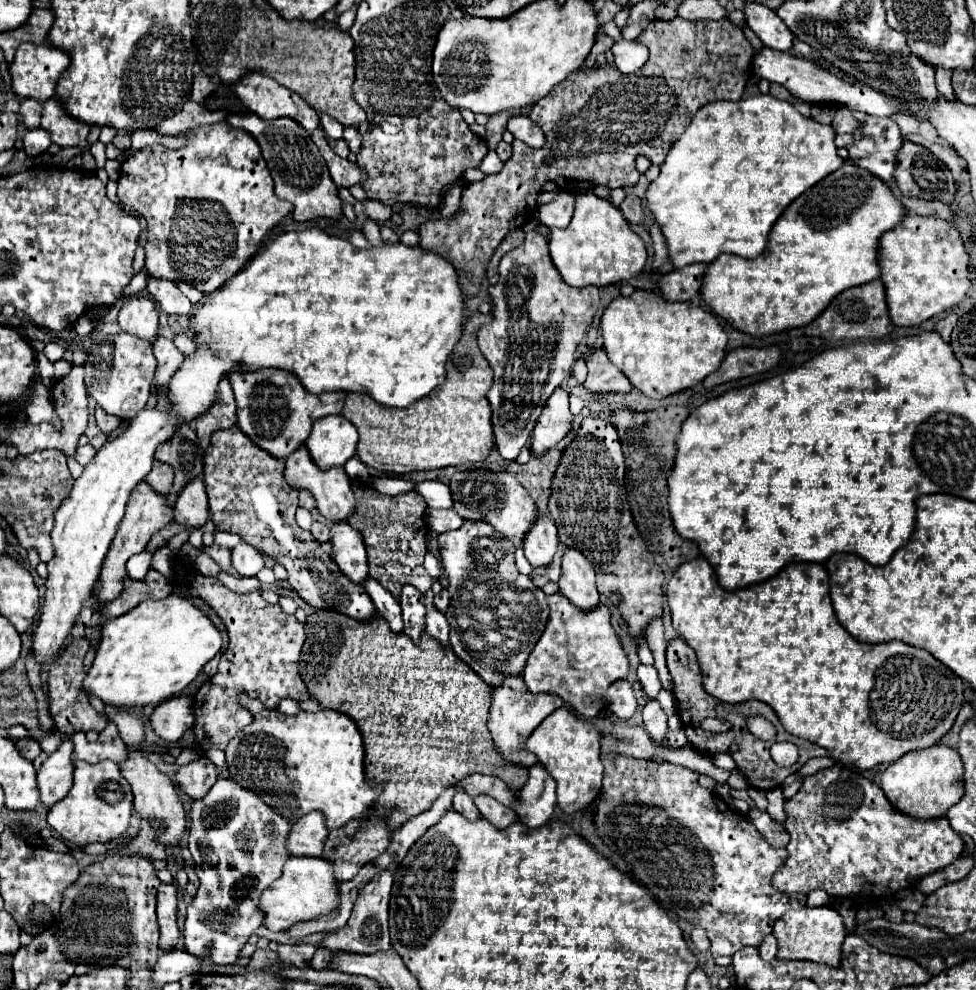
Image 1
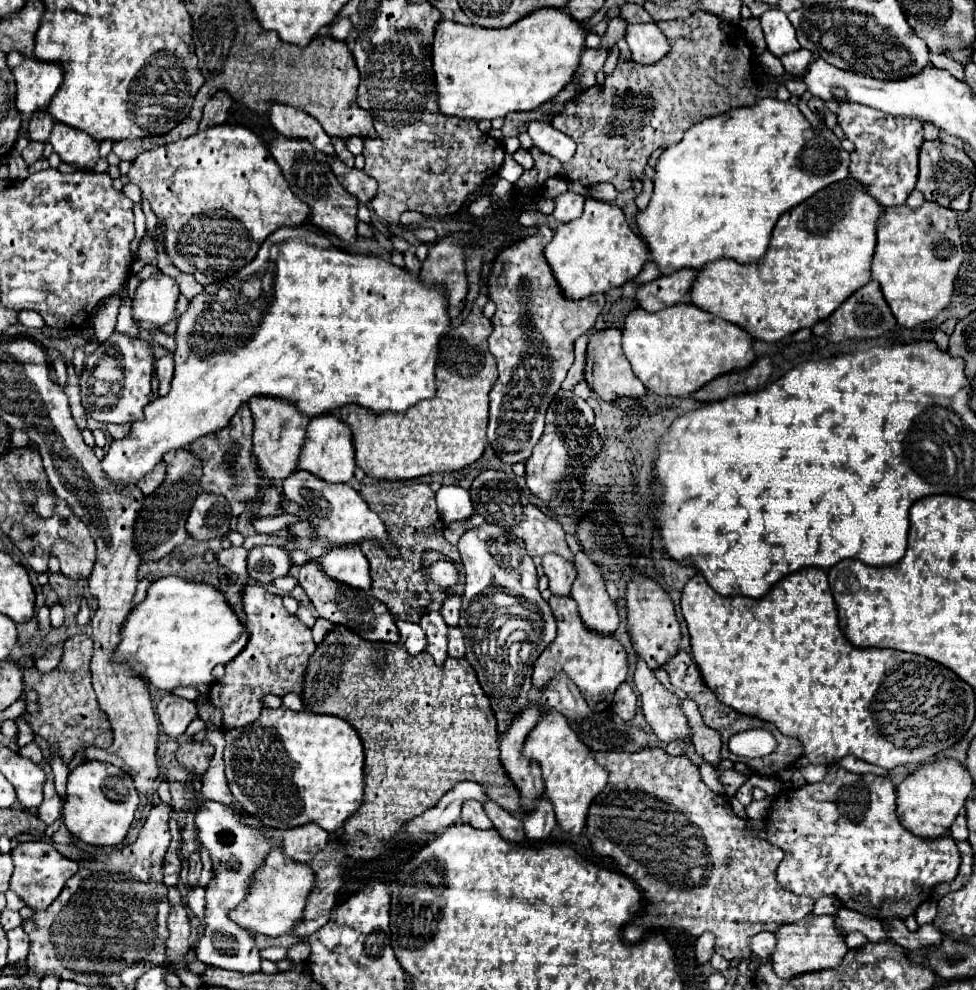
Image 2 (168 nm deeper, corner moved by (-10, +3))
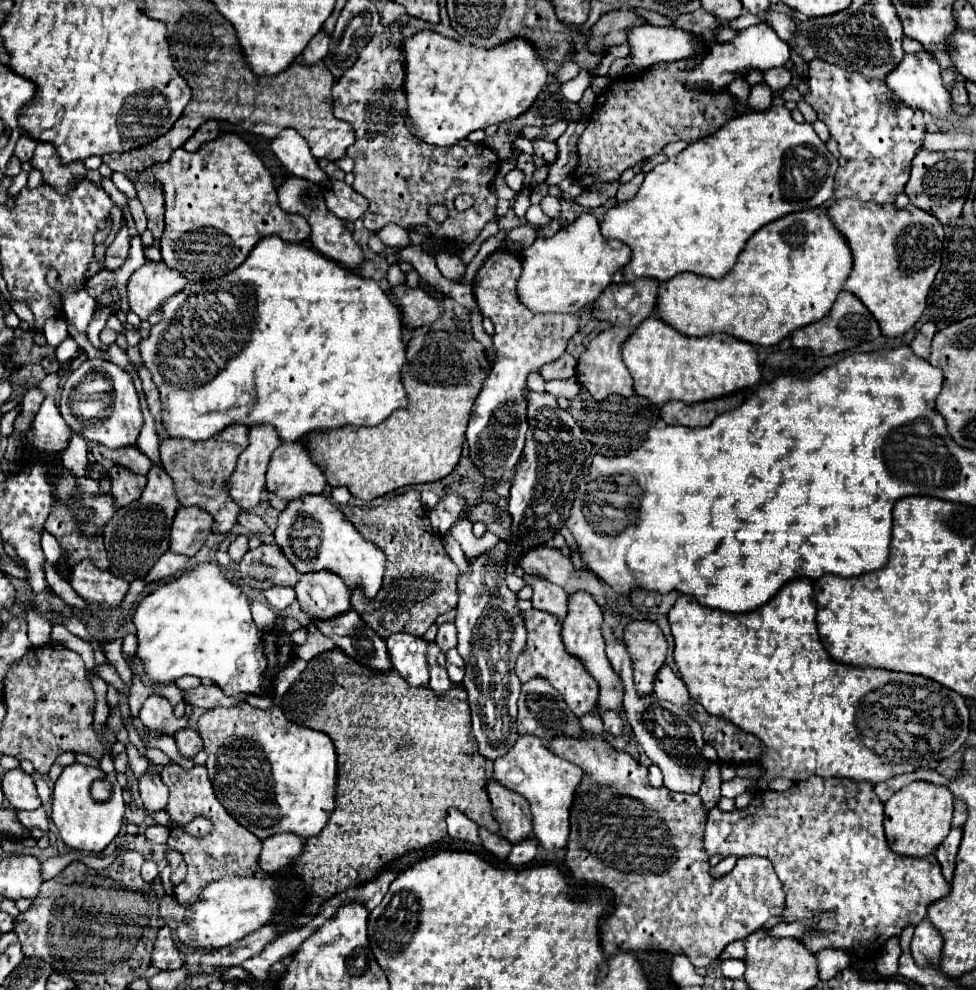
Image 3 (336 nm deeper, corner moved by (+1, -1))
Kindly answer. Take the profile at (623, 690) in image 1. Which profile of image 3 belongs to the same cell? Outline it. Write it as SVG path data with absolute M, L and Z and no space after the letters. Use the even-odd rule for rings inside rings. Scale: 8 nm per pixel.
M605 712L603 716L603 728L605 732L613 734L613 736L621 736L623 734L623 718L617 712Z

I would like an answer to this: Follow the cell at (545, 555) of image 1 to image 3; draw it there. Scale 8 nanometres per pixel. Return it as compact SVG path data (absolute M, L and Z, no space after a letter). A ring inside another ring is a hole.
M525 574L523 580L529 582L533 588L533 598L531 598L533 608L549 612L549 614L557 616L559 620L563 620L567 616L569 596L565 596L565 592L561 592L561 588L557 588L557 584L549 584L549 580L533 580L533 576L529 576L529 574Z

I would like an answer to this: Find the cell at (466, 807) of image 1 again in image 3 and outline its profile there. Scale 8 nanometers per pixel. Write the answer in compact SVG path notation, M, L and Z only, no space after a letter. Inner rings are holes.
M455 810L447 812L447 832L449 832L449 836L453 840L461 840L461 842L469 842L469 844L479 844L477 830L479 830L479 826L473 824L461 812L455 812Z

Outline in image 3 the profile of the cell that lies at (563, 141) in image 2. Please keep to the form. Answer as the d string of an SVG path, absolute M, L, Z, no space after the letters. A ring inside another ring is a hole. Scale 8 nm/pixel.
M541 138L533 142L533 148L535 148L535 154L539 158L543 158L547 164L553 164L555 158L557 158L557 152L559 152L555 142L547 142L547 140L541 140Z

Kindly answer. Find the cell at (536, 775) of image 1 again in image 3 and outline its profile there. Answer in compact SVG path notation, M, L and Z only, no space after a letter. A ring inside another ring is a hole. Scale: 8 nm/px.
M523 840L523 842L519 842L519 844L515 844L511 848L511 854L507 856L507 862L511 866L525 866L525 864L529 864L533 860L535 852L537 852L535 840Z

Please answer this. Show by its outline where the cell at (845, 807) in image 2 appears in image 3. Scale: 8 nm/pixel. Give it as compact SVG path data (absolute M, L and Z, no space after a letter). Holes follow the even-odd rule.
M811 776L807 780L801 780L801 782L795 782L789 790L785 792L771 792L771 790L757 790L753 794L753 800L747 808L743 810L731 810L731 812L723 812L719 808L713 808L709 814L707 814L707 828L705 828L705 834L703 834L703 842L705 842L705 852L709 856L721 856L721 858L727 858L727 856L737 856L737 858L743 858L743 856L763 856L767 858L781 884L783 884L783 890L785 890L785 908L783 912L779 914L779 918L783 918L785 922L801 922L801 920L813 920L813 932L807 932L801 942L803 946L811 952L811 954L819 954L821 950L825 948L839 948L839 950L845 950L849 954L855 954L859 958L871 958L871 956L877 956L879 952L883 952L885 944L889 938L893 936L901 936L901 932L907 928L907 926L915 926L919 924L923 918L927 918L927 908L945 898L949 892L951 892L951 886L949 882L943 878L941 874L941 866L939 864L933 864L929 858L907 858L907 856L897 856L889 850L887 846L887 840L885 840L885 834L883 834L883 804L881 800L875 796L873 792L873 786L871 784L865 784L865 782L853 782L853 780L837 780L837 778L819 778L819 776Z

